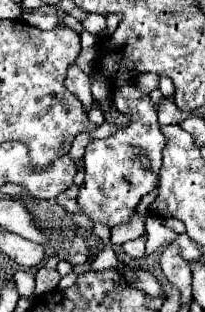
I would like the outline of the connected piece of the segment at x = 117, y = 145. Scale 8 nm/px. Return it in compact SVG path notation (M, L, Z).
M135 84L115 88L113 90L113 102L115 102L115 108L129 118L129 124L125 124L111 138L93 140L87 144L87 148L85 148L85 182L83 182L83 186L79 190L79 198L77 198L79 206L87 212L87 216L91 216L91 218L95 218L107 226L127 222L131 218L131 214L135 212L137 204L141 202L141 198L157 188L159 170L161 170L161 162L163 162L161 152L165 146L165 136L159 132L157 112L151 106L149 96L145 92L141 92L141 88L137 88Z

